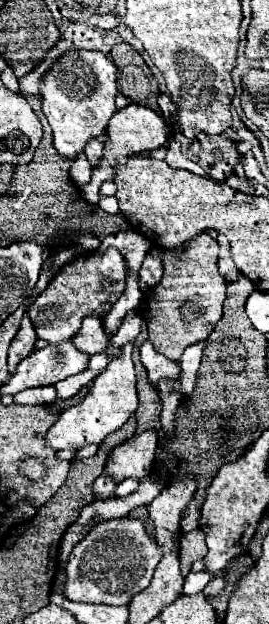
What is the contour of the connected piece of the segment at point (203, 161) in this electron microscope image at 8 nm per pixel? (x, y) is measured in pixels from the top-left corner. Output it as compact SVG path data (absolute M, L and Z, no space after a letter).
M194 130L194 140L188 146L182 146L182 154L196 162L212 180L226 180L238 172L240 152L238 144L226 136L210 136L202 130Z

